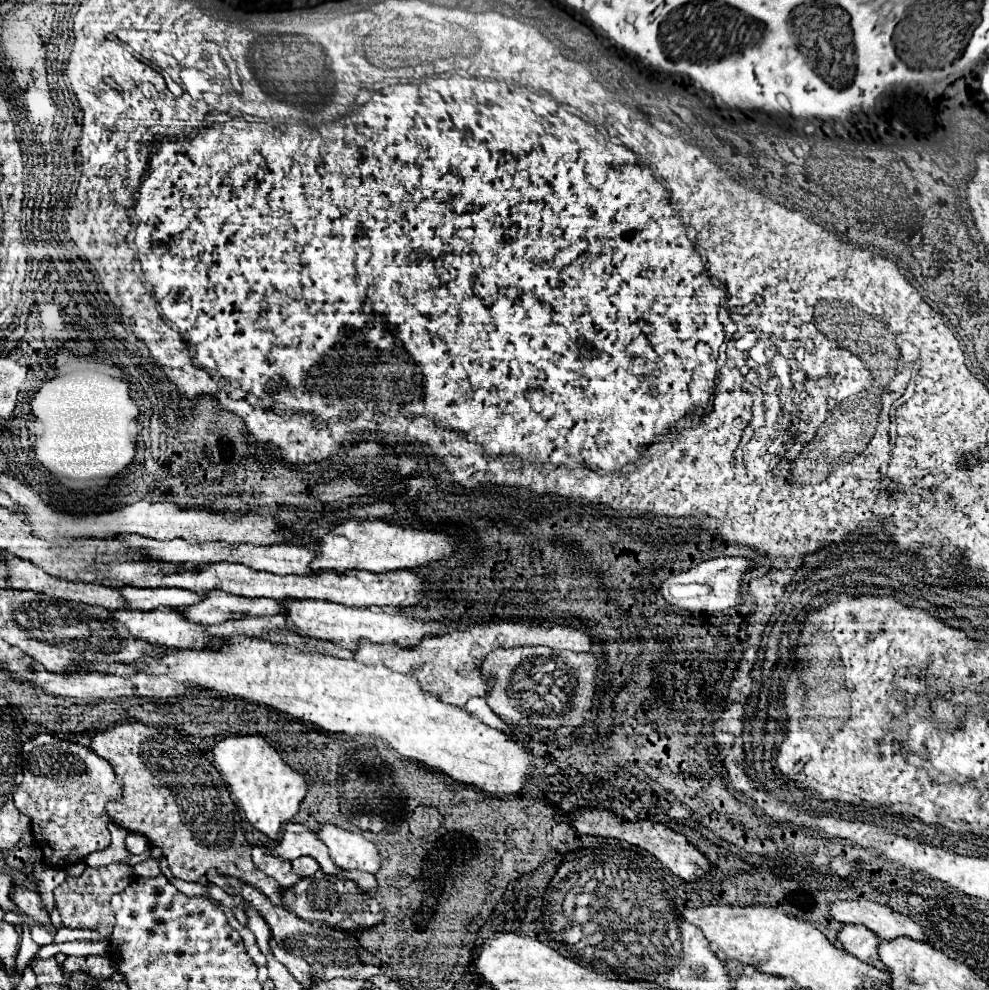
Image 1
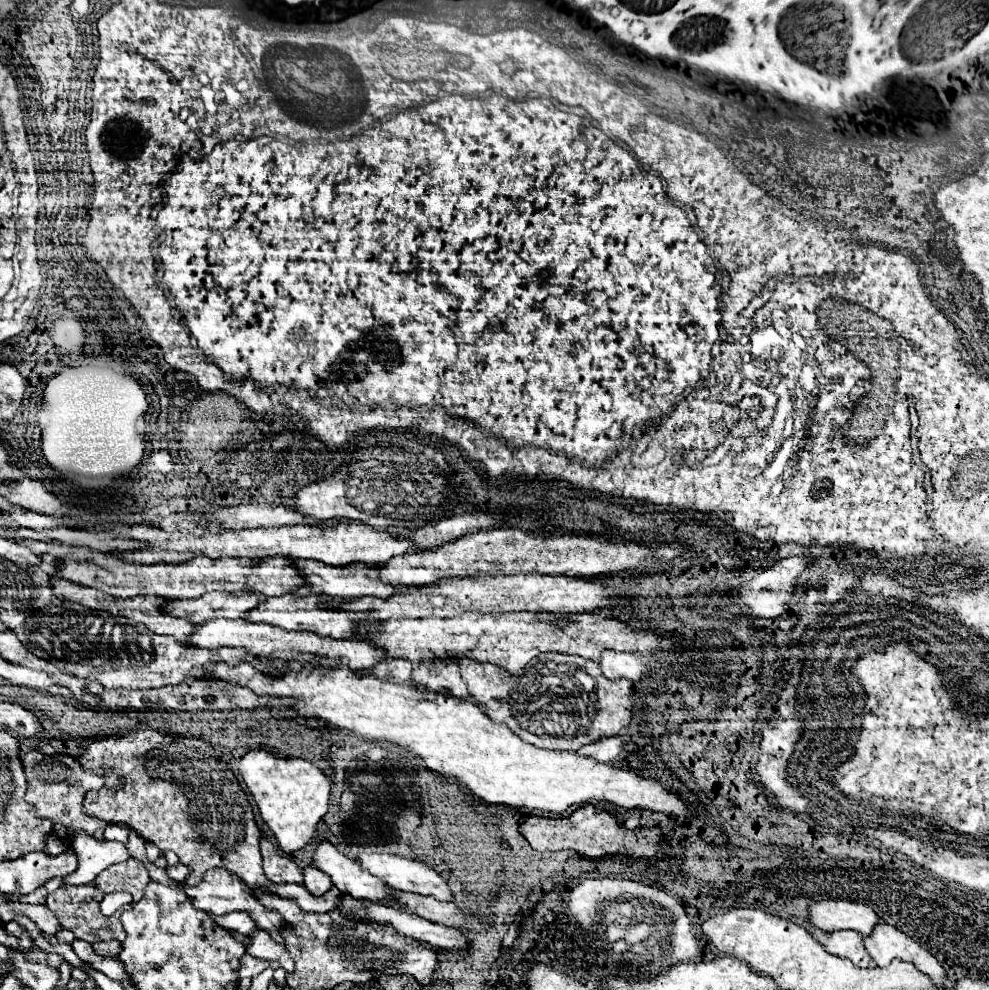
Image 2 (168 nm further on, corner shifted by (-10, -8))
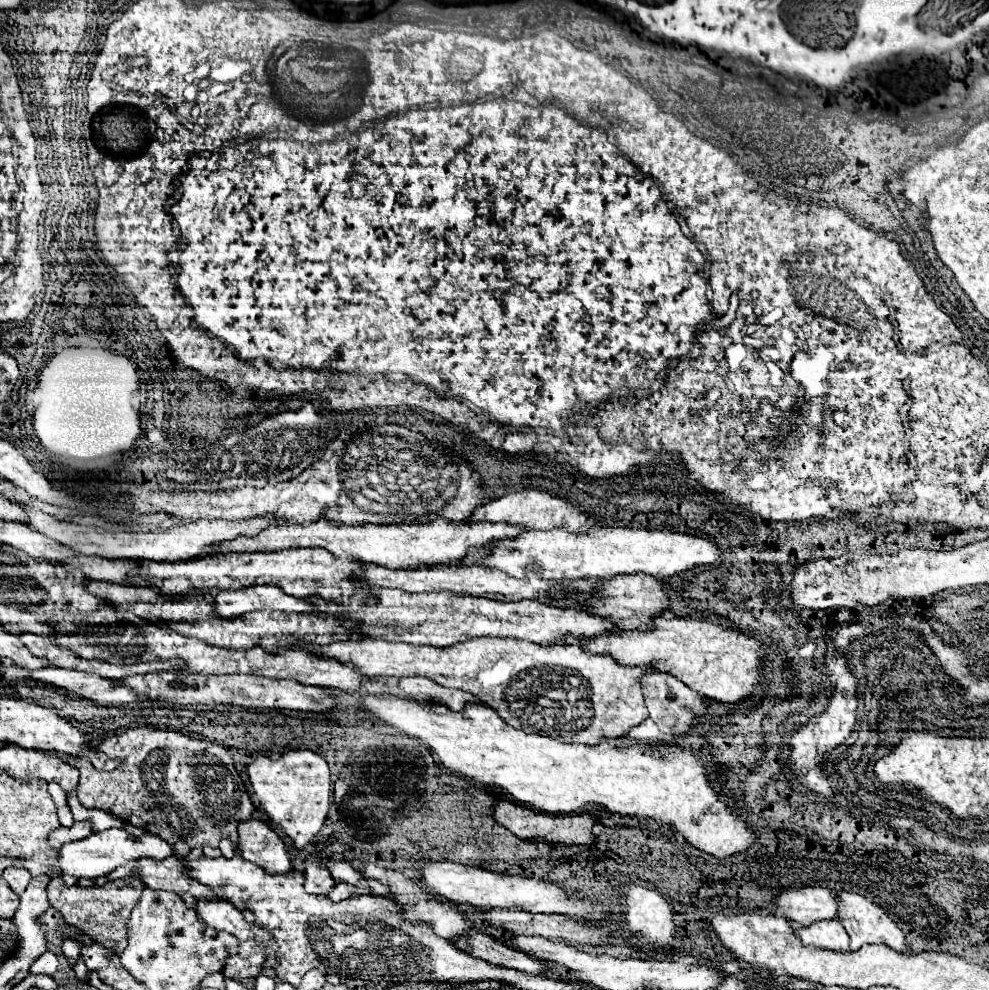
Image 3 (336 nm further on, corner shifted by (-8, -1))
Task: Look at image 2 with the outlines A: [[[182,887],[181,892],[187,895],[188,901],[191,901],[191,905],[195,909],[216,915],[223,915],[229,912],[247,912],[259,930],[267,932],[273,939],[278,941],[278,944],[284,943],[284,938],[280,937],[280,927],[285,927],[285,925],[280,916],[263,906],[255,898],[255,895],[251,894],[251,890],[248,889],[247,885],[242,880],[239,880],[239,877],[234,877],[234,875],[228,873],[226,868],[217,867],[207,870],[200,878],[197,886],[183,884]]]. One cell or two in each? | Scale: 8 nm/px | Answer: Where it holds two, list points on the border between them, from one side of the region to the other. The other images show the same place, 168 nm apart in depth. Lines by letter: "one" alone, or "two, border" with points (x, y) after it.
A: one

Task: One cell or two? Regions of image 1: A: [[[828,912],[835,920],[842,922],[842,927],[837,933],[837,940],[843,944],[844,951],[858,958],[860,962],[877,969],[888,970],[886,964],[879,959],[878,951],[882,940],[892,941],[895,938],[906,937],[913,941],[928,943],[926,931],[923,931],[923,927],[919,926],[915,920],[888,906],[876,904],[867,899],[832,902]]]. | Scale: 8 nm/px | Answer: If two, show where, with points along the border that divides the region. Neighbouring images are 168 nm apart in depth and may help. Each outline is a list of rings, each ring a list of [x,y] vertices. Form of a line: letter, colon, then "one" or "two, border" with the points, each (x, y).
A: two, border (842, 925), (844, 923), (865, 925), (882, 939)

